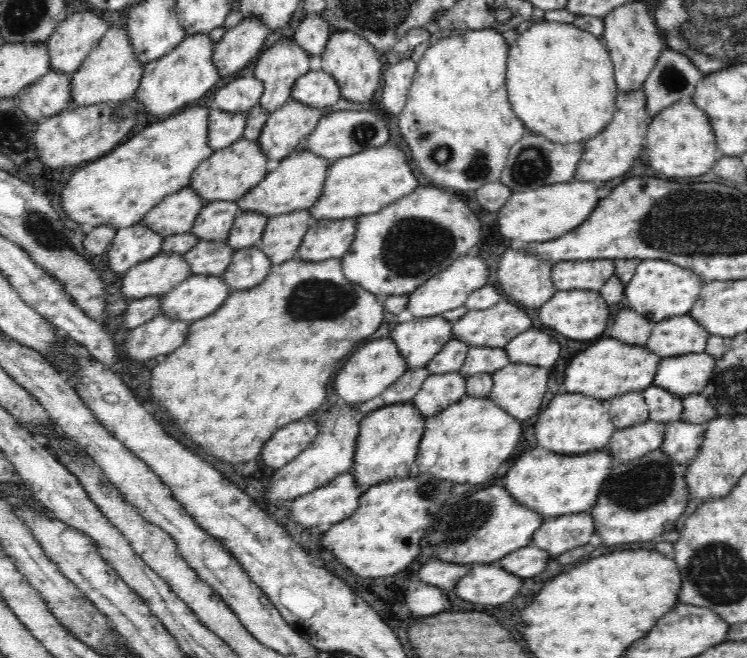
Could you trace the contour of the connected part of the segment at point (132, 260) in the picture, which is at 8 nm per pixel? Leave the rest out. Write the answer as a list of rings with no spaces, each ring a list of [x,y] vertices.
[[[138,222],[129,228],[116,231],[116,236],[108,250],[108,266],[114,274],[125,274],[137,264],[150,260],[162,250],[164,236],[148,229],[143,222]]]

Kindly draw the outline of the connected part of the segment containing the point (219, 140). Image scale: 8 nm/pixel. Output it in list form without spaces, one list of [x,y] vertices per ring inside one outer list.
[[[211,105],[208,122],[208,146],[217,151],[233,145],[243,137],[246,117],[241,111],[226,112]]]

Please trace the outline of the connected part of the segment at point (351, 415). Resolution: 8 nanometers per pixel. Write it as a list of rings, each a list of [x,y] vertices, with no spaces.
[[[344,403],[336,404],[328,412],[318,418],[318,432],[316,438],[290,464],[272,472],[264,498],[270,506],[282,506],[284,502],[290,504],[318,487],[324,487],[339,474],[352,471],[354,453],[360,420],[357,420],[357,410]]]

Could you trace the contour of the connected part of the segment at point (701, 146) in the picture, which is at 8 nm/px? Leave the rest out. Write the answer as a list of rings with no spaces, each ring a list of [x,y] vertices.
[[[691,99],[680,100],[654,116],[648,126],[648,160],[660,178],[688,178],[706,174],[718,160],[718,146],[710,134],[708,118]]]

